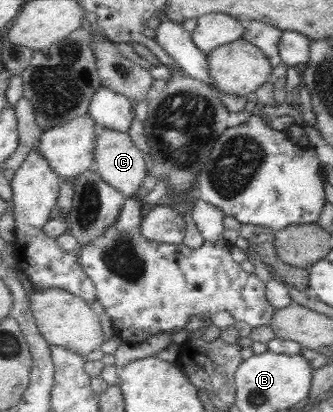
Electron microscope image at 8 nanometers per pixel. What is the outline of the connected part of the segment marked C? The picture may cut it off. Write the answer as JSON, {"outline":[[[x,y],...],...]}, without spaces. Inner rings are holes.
{"outline":[[[99,126],[96,160],[94,162],[94,169],[102,175],[102,179],[122,192],[125,198],[136,197],[136,192],[142,188],[150,168],[147,154],[137,146],[137,143],[128,133],[101,126]]]}

